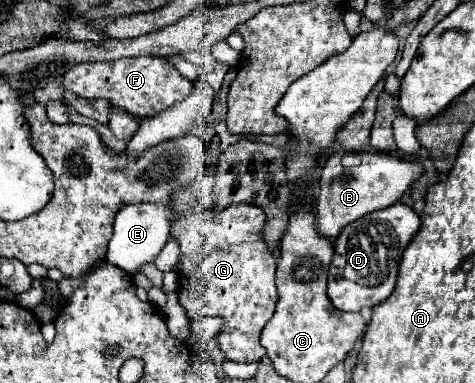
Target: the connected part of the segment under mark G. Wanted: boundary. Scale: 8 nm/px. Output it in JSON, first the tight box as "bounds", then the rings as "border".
{"bounds":[171,204,279,362],"border":[[[195,204],[191,216],[183,220],[173,218],[171,224],[171,234],[179,240],[183,260],[183,274],[179,278],[179,302],[185,308],[189,320],[203,316],[221,316],[227,320],[227,326],[219,334],[219,346],[225,356],[235,362],[257,362],[265,356],[265,348],[259,342],[259,334],[263,326],[271,320],[277,304],[275,268],[279,256],[265,248],[261,240],[263,224],[265,214],[261,212],[261,208],[251,204],[231,204],[223,212],[211,212],[203,204]]]}

